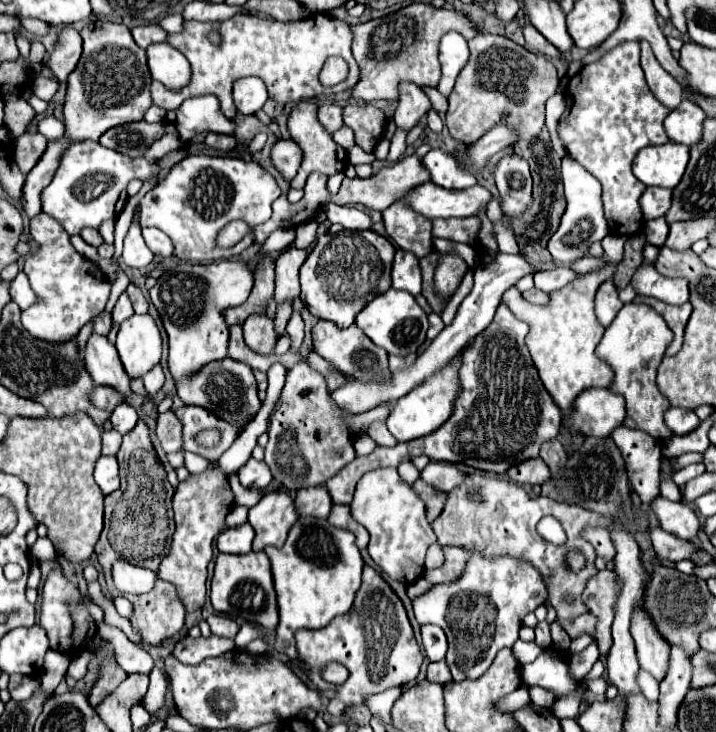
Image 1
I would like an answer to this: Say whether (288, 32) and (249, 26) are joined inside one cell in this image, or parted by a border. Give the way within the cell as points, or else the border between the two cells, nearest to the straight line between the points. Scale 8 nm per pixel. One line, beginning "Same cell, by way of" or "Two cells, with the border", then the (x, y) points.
Same cell, by way of (269, 32)

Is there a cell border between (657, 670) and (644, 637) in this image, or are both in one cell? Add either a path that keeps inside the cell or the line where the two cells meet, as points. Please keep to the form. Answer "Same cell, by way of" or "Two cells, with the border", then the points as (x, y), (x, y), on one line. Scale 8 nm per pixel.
Same cell, by way of (648, 654)

